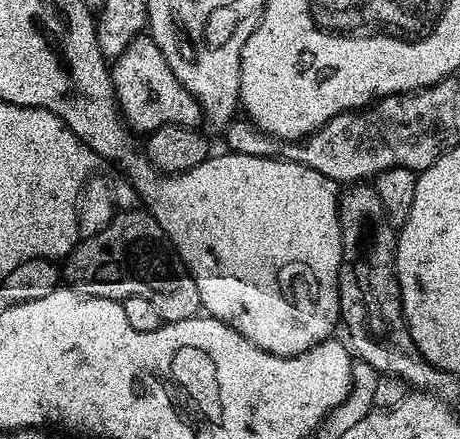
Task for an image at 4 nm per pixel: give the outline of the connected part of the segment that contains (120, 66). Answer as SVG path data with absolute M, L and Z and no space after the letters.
M149 34L137 36L128 50L116 57L110 77L114 83L118 106L122 110L122 118L135 133L149 134L169 124L197 129L198 123L203 123L204 117L198 99L184 90L176 74L172 74L172 66L164 58L160 46L156 46Z

